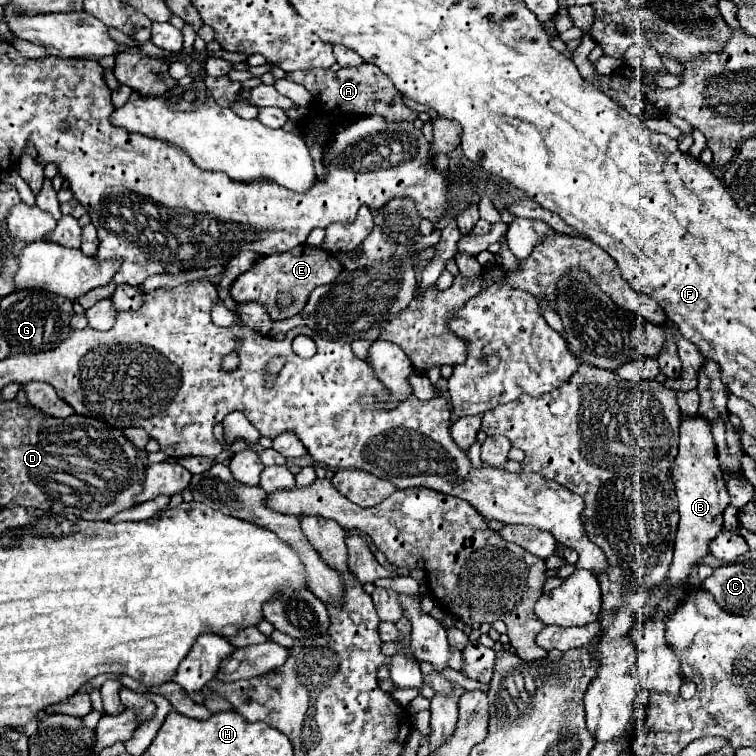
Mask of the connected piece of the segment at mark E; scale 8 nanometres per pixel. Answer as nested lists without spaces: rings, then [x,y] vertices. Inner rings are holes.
[[[308,244],[302,246],[296,246],[288,252],[276,252],[276,254],[270,254],[270,256],[262,256],[258,258],[258,262],[244,274],[240,274],[232,286],[230,286],[230,296],[236,300],[236,302],[260,302],[268,308],[270,316],[274,320],[284,320],[284,318],[290,318],[294,314],[300,314],[308,302],[308,296],[310,292],[316,288],[316,286],[322,286],[322,284],[330,284],[332,280],[336,280],[336,276],[340,274],[342,270],[342,262],[328,250],[324,248],[312,248]],[[280,292],[288,292],[292,294],[292,304],[282,310],[276,302],[278,294]]]

